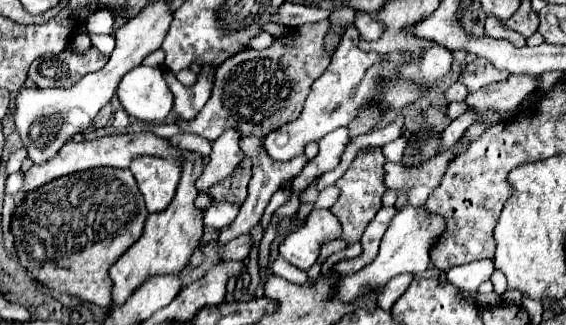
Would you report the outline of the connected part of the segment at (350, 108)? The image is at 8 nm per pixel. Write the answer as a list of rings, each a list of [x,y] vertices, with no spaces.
[[[349,27],[341,39],[341,45],[335,49],[331,57],[331,65],[319,79],[315,79],[301,115],[295,121],[285,123],[283,127],[277,127],[269,133],[267,155],[273,161],[283,163],[301,155],[311,141],[319,143],[319,139],[329,131],[345,127],[351,119],[355,119],[359,107],[365,103],[379,103],[385,109],[403,109],[407,105],[413,105],[433,85],[437,85],[439,79],[443,79],[449,73],[453,63],[451,51],[441,45],[433,45],[417,61],[413,61],[407,59],[407,55],[403,53],[391,53],[381,59],[377,53],[361,51],[357,43],[359,31],[355,27]]]

